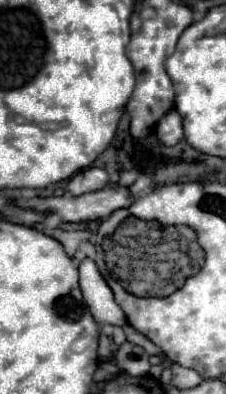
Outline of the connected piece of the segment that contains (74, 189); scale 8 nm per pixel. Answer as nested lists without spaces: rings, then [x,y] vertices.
[[[88,167],[78,171],[70,183],[68,183],[68,191],[72,195],[84,195],[90,191],[98,191],[104,189],[108,185],[108,173],[100,167]]]

